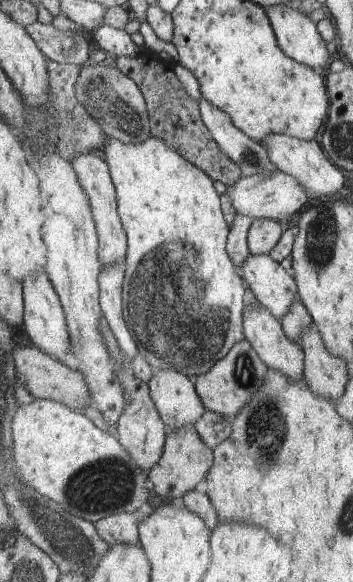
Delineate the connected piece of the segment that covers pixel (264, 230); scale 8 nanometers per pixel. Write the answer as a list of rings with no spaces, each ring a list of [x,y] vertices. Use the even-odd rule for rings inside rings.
[[[255,219],[248,236],[250,252],[269,255],[279,244],[284,231],[284,226],[278,220]]]

